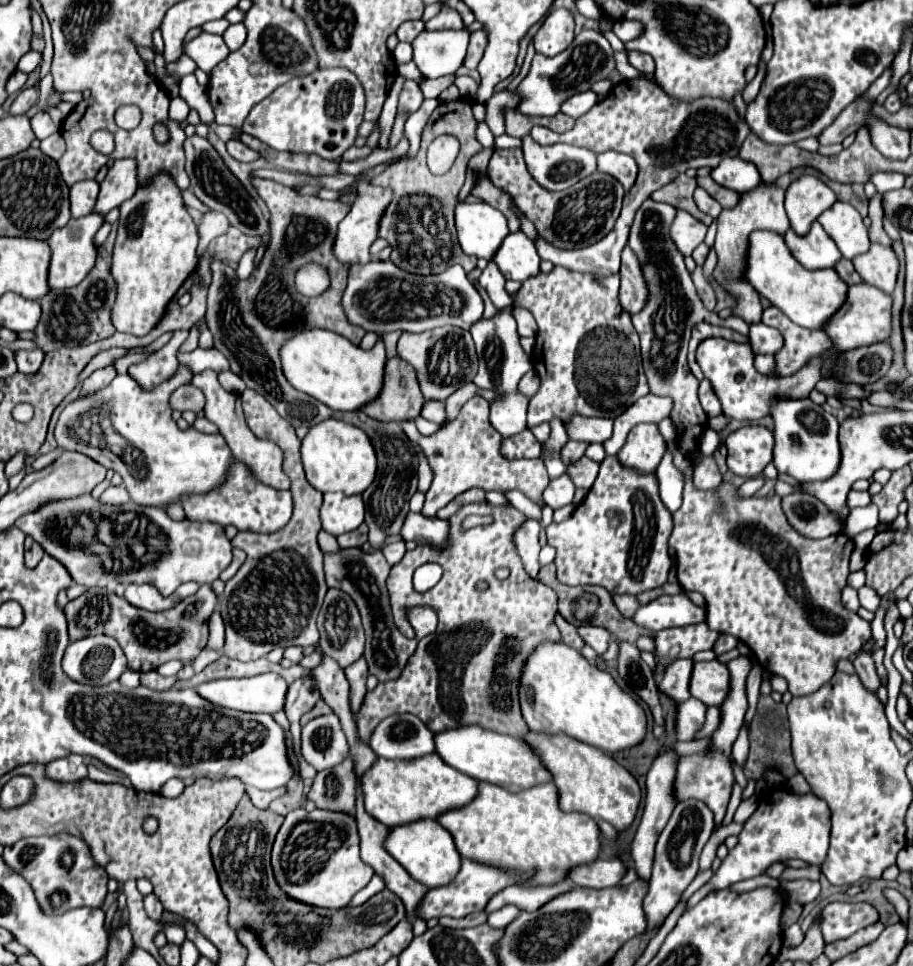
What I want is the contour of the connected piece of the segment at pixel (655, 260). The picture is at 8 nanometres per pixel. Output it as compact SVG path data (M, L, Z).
M646 199L644 205L638 209L628 245L638 255L642 263L642 271L648 283L648 303L646 307L632 317L632 325L636 333L640 335L642 345L642 361L644 361L644 373L648 379L648 387L652 395L670 397L674 401L670 419L676 425L676 445L684 453L686 459L694 461L693 483L696 488L702 490L716 489L722 483L722 475L718 471L718 465L714 457L702 457L698 459L698 441L704 433L704 427L708 425L708 417L700 407L698 401L698 379L690 373L686 363L686 351L690 341L692 325L700 321L718 323L724 325L716 313L706 311L700 297L696 295L694 283L690 279L690 273L684 265L684 257L668 237L668 229L674 221L676 209L668 203L656 203L652 199Z

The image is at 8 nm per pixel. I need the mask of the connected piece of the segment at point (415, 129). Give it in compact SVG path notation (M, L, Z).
M427 99L423 102L422 107L410 115L406 120L404 125L404 135L410 139L408 155L412 153L412 157L416 157L416 153L418 153L420 148L423 129L431 116L432 111L434 111L437 107L438 99Z

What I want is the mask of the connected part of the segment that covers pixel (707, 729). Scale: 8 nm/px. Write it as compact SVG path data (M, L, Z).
M711 706L707 708L706 720L704 725L696 731L694 739L702 739L702 737L710 736L718 728L720 723L720 707Z

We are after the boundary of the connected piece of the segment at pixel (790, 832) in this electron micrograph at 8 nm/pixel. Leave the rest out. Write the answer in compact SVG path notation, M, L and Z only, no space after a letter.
M776 787L762 795L758 809L744 823L742 833L738 835L738 845L728 851L726 859L714 871L712 879L694 893L687 901L686 910L694 907L708 893L718 889L728 889L730 885L764 875L764 871L784 859L802 859L810 865L820 865L826 857L830 841L830 809L816 795L796 795L784 787Z

